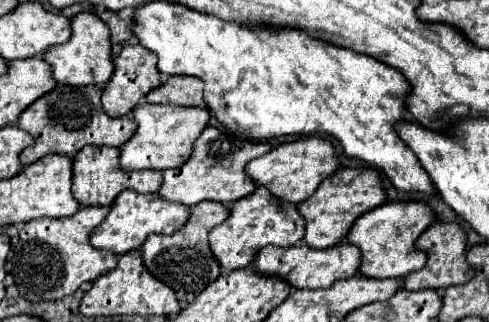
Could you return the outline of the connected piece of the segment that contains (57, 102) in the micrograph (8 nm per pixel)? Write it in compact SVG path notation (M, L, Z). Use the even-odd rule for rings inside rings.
M57 85L57 89L43 95L29 109L25 109L17 125L33 135L35 145L27 147L21 153L21 163L31 165L49 153L61 153L73 157L85 145L113 145L113 147L125 145L127 139L135 133L137 123L133 121L131 115L125 115L121 119L111 119L103 111L101 91L103 89L95 85L87 85L87 87Z

